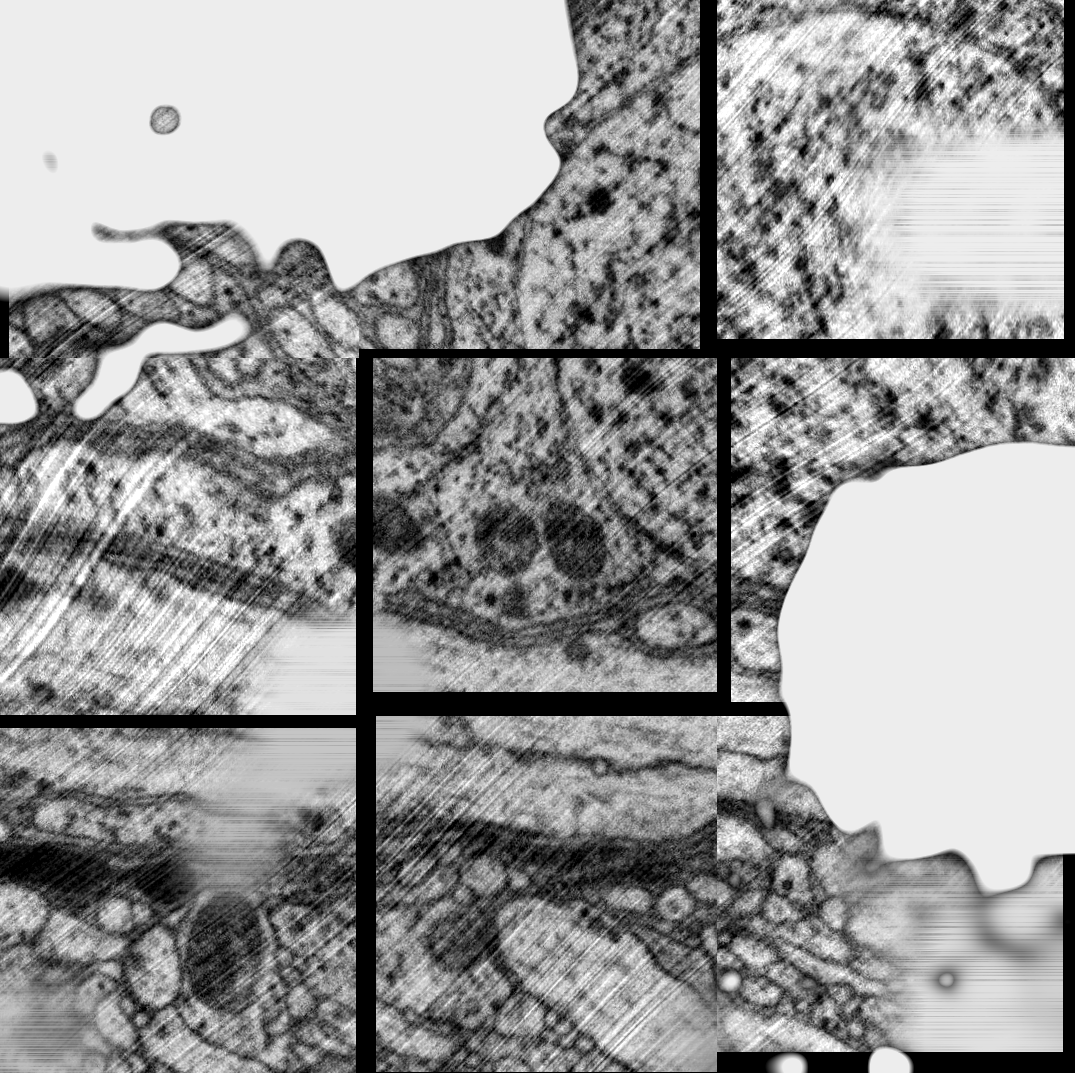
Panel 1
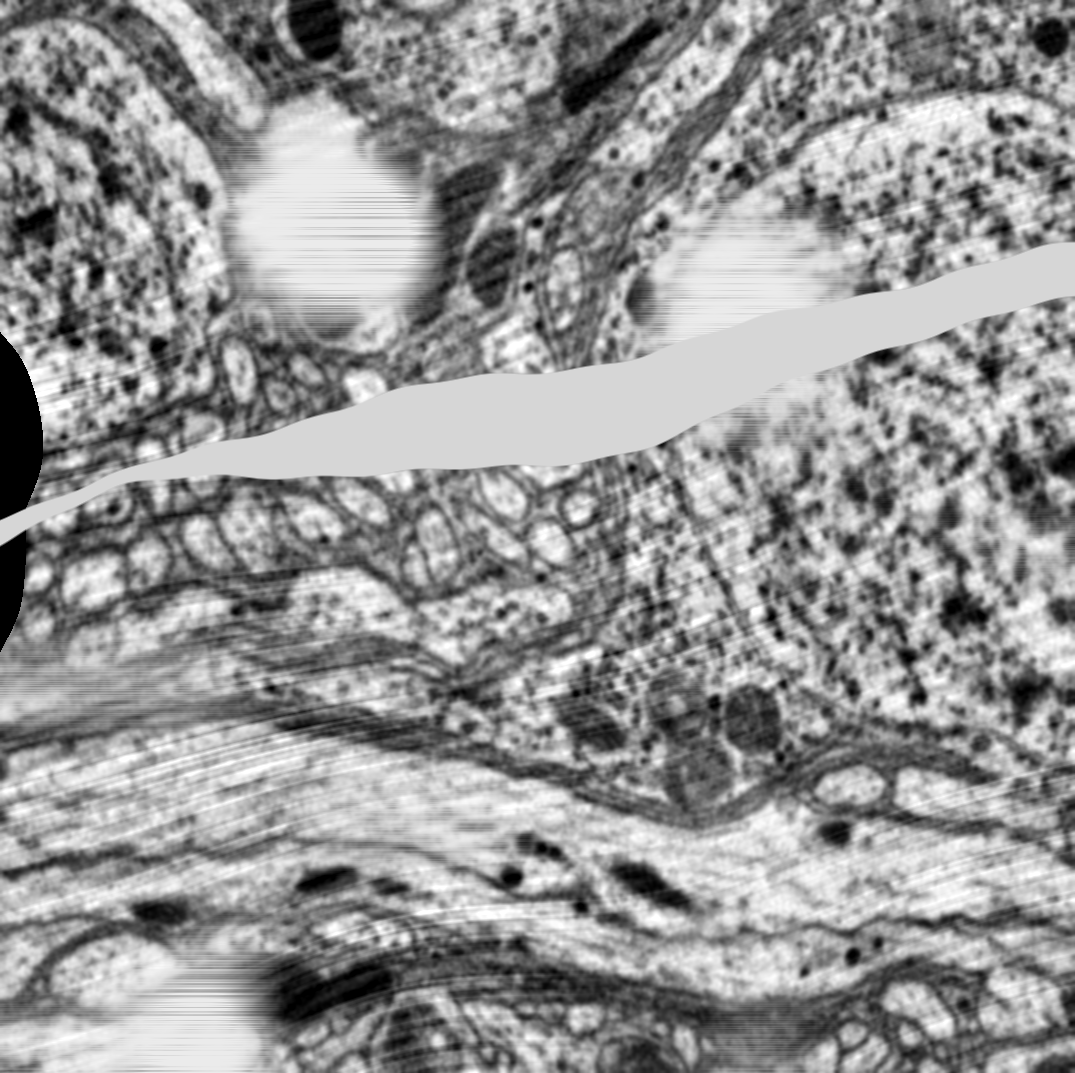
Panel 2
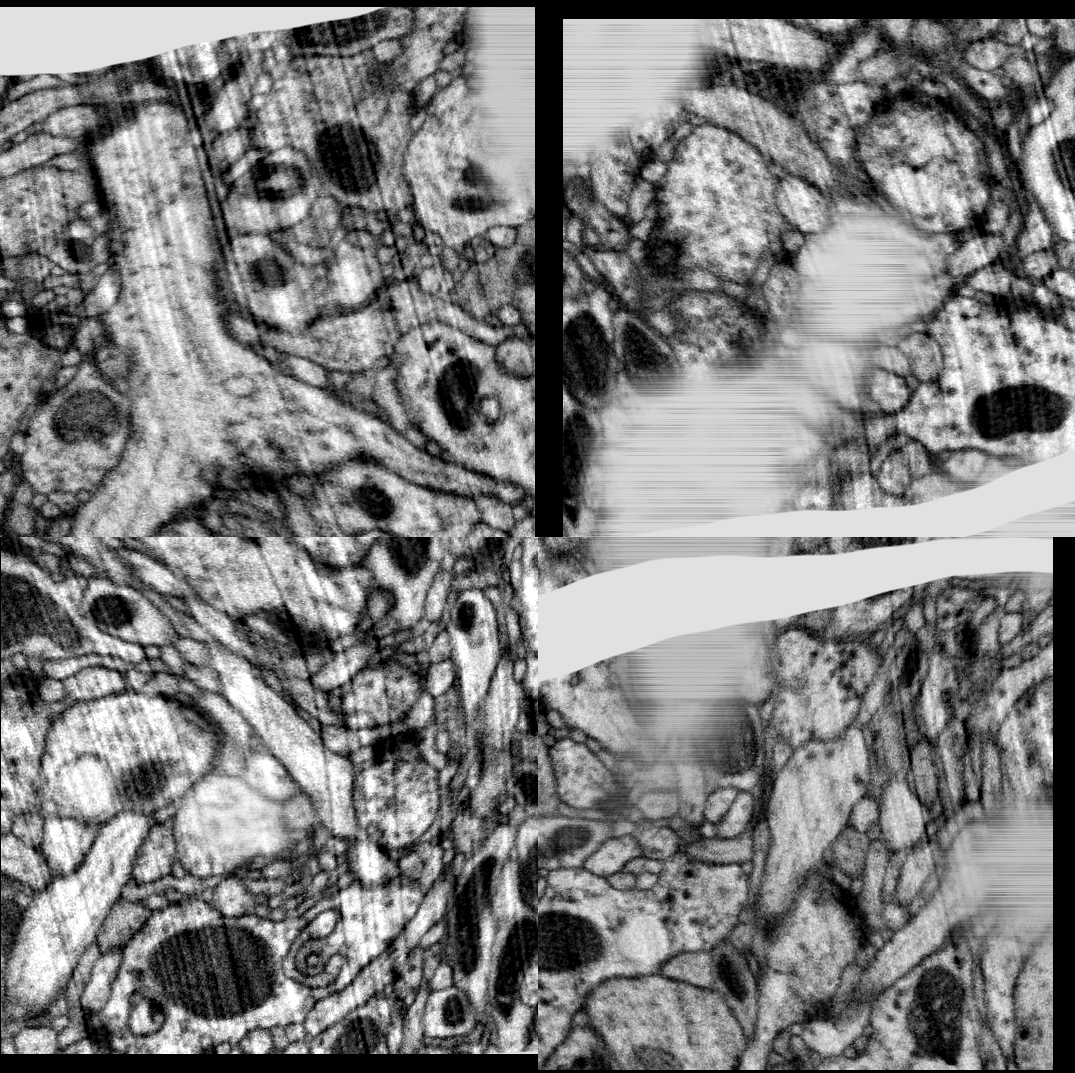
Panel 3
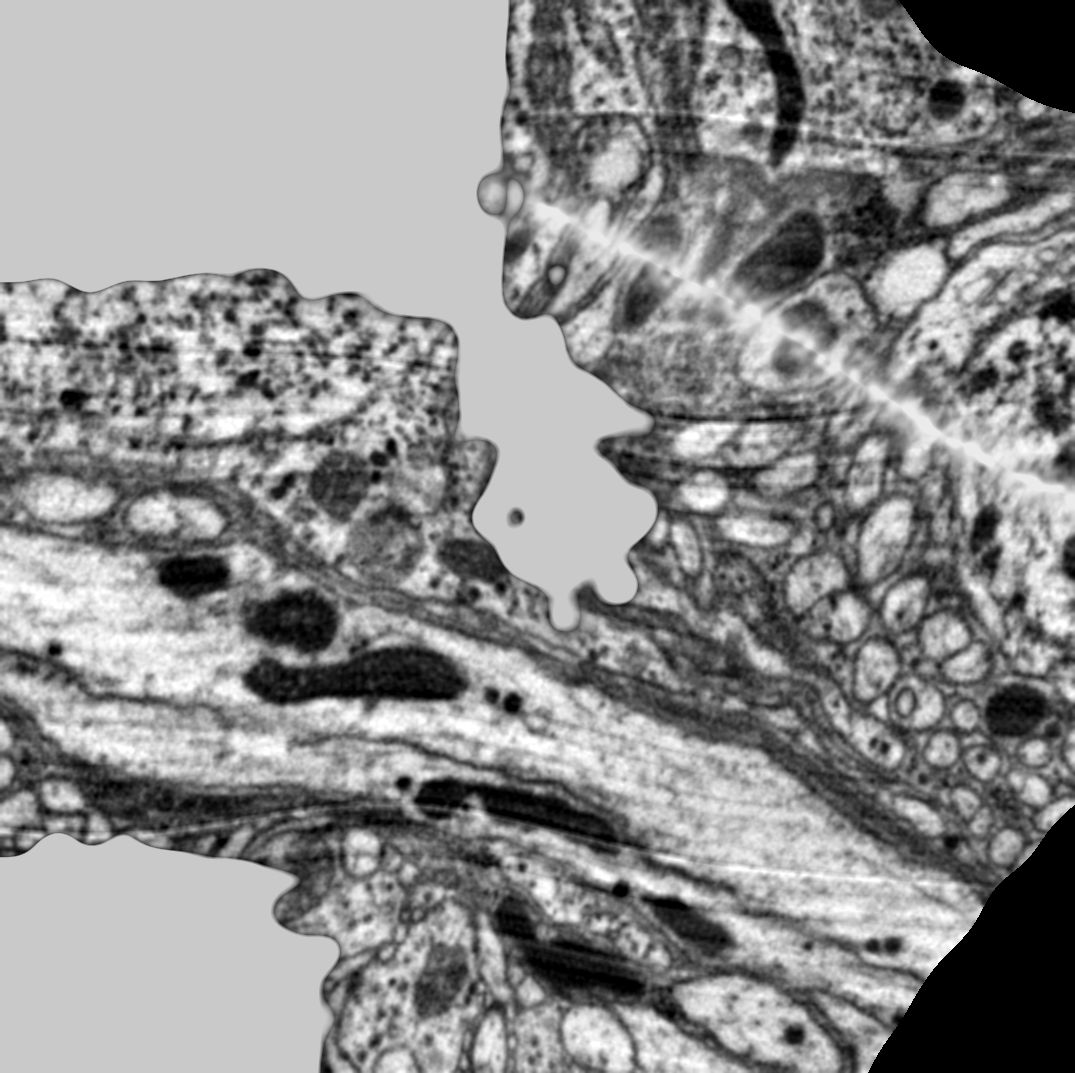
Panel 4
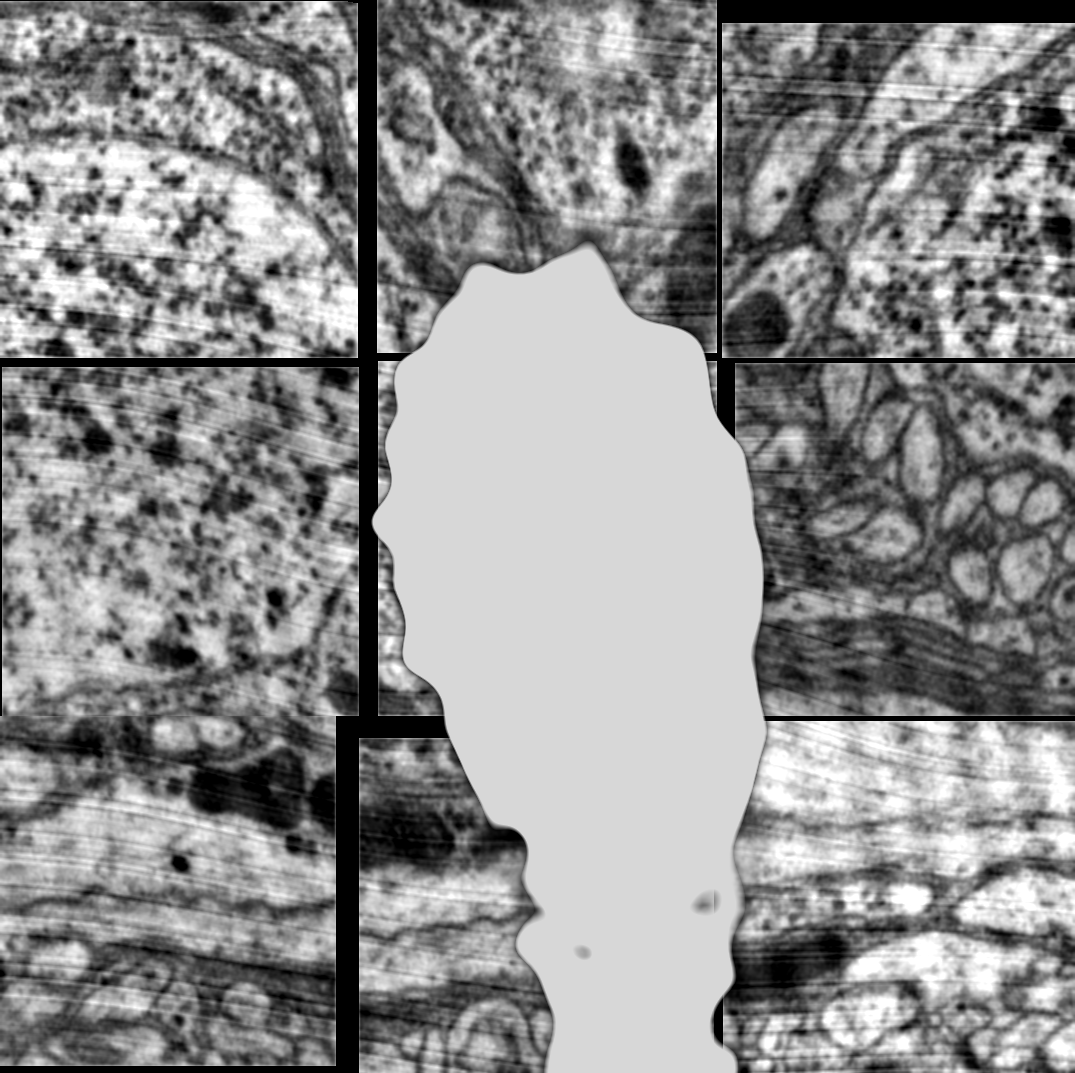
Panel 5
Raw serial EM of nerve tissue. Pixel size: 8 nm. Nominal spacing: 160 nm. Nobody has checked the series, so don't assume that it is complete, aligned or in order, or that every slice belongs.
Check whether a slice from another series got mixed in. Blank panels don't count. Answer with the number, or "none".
3

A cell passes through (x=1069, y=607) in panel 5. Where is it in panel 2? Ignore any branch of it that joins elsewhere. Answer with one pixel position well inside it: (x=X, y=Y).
(x=38, y=624)

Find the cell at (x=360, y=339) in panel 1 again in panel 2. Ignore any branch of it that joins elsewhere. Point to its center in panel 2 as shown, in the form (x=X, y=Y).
(x=546, y=540)

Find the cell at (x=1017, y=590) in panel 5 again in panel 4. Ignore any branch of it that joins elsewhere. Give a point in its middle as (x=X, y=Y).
(x=929, y=707)

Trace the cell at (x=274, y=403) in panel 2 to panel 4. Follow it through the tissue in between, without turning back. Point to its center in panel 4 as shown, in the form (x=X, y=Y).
(x=789, y=475)

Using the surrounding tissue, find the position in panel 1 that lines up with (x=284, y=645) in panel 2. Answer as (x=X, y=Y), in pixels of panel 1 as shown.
(x=102, y=461)

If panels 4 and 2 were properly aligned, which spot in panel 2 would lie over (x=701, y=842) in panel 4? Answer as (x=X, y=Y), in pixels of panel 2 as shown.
(x=234, y=833)

